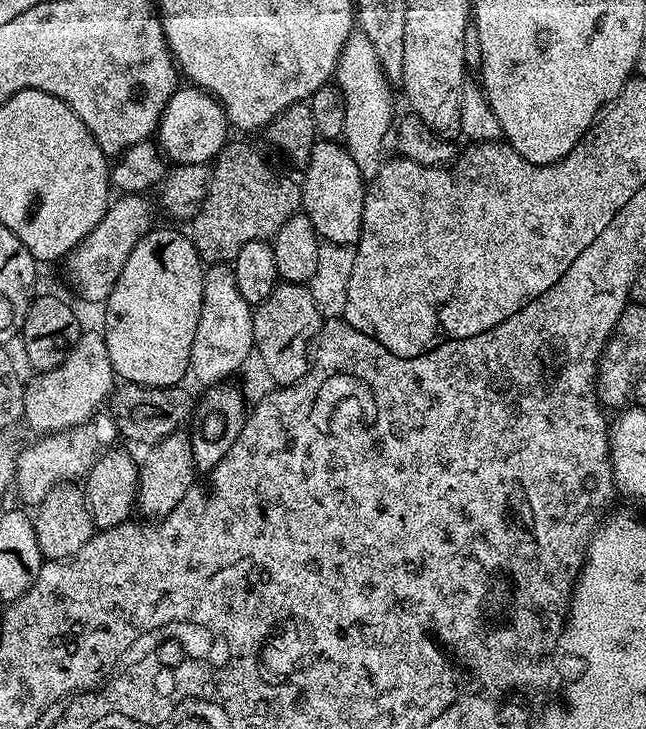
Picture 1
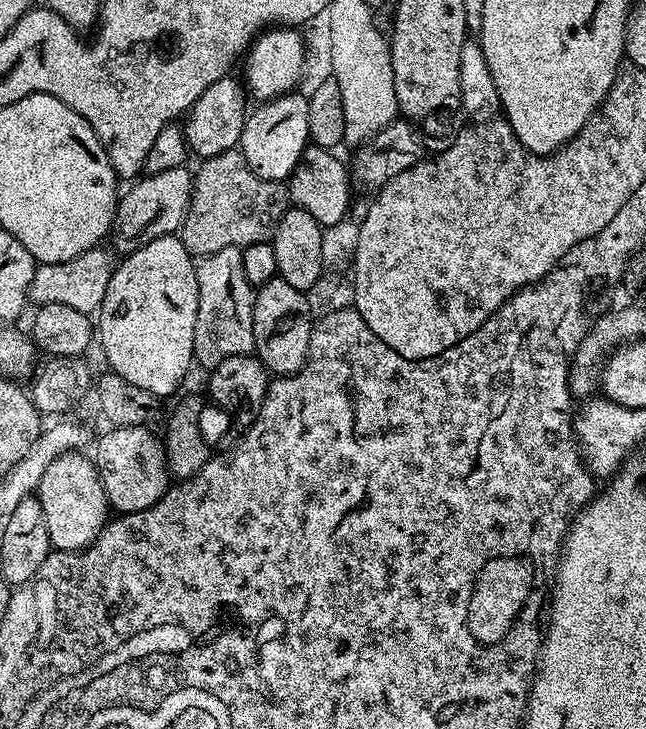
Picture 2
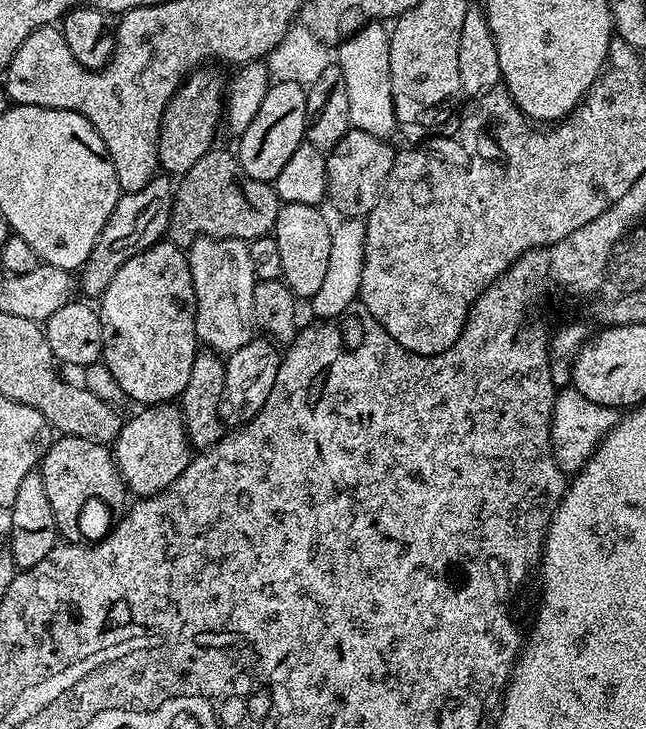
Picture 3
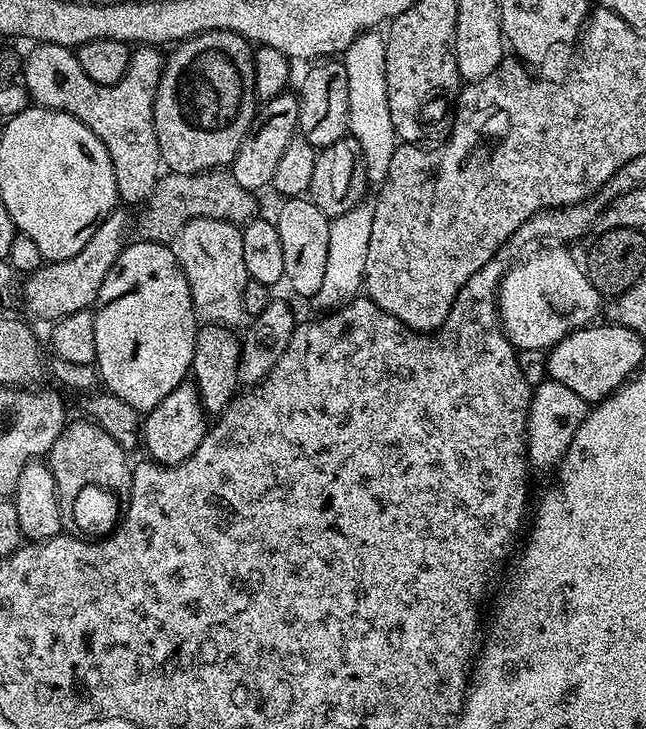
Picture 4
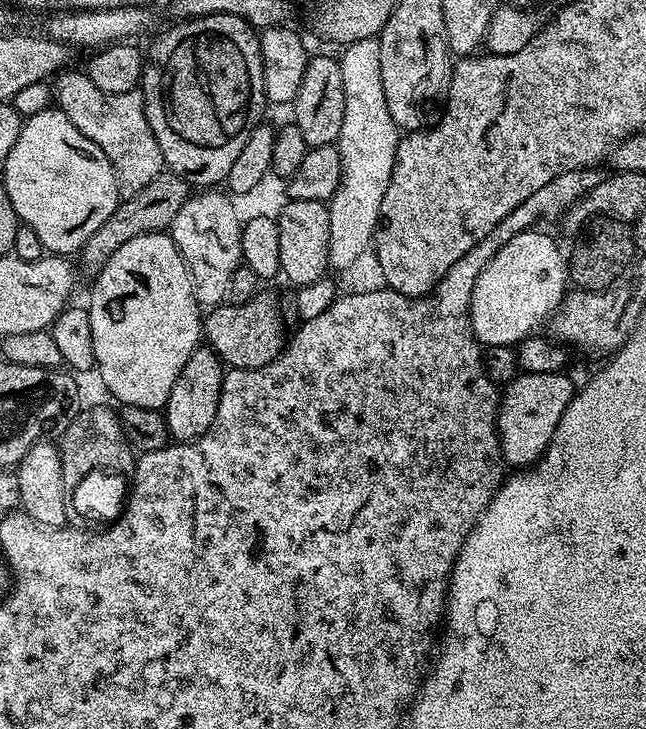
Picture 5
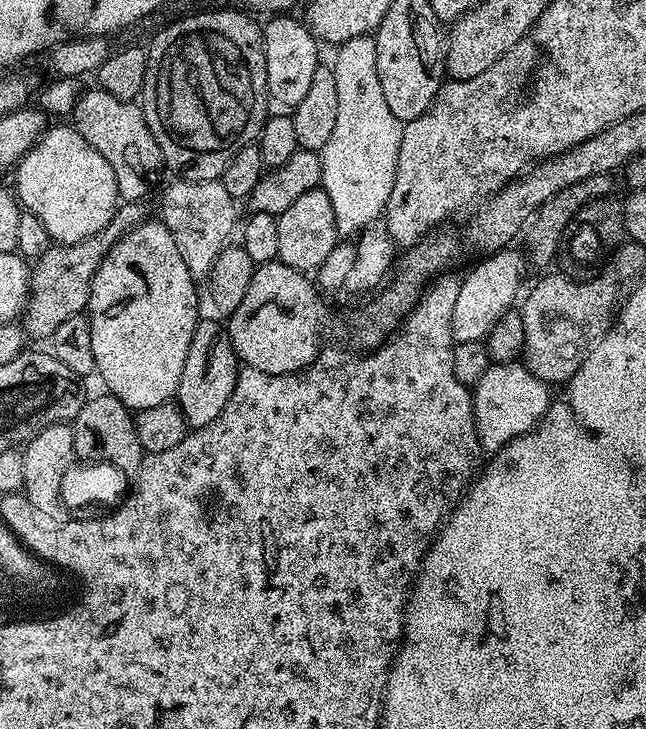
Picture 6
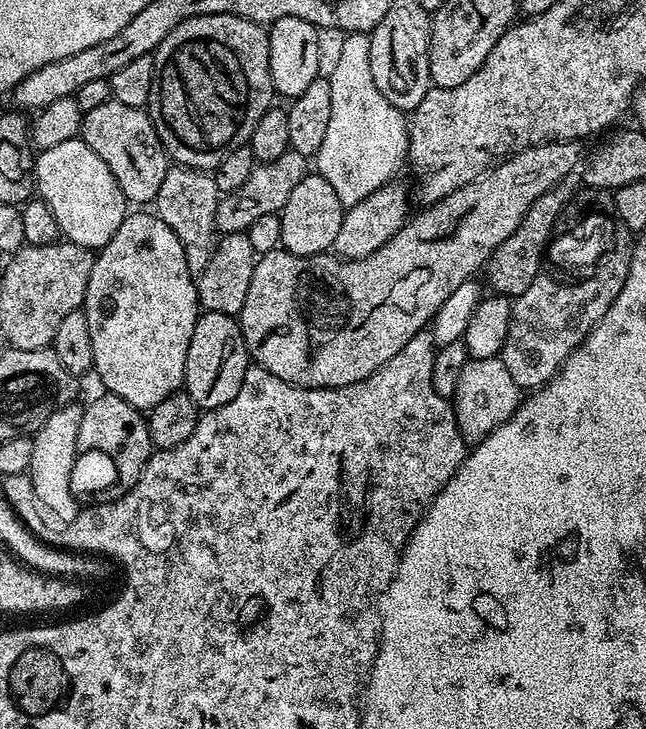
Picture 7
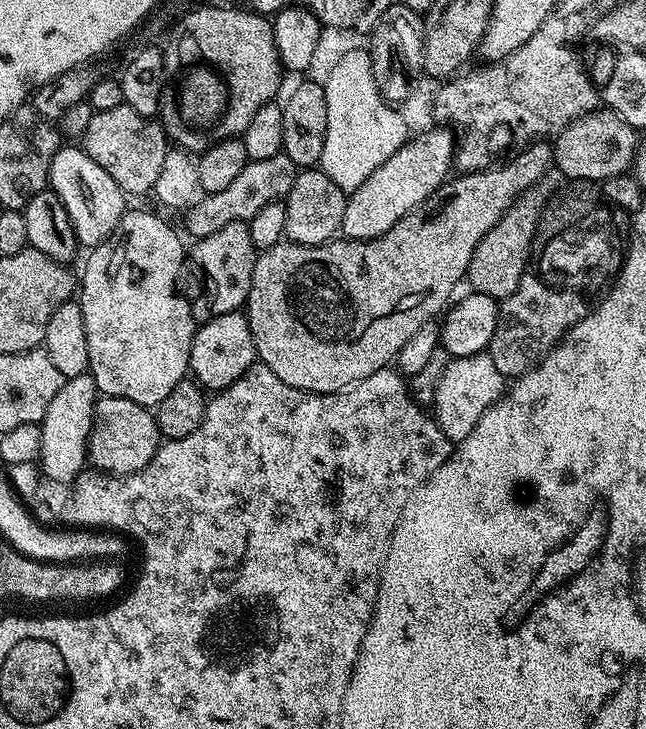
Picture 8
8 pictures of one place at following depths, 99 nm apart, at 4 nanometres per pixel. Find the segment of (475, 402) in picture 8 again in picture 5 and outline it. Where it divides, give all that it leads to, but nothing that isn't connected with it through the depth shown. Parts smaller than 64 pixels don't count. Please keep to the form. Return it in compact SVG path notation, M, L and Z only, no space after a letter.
M524 372L517 375L507 385L500 401L500 411L496 413L496 431L500 434L500 449L504 454L505 465L516 470L527 470L543 456L566 406L570 406L574 395L572 380L559 372Z

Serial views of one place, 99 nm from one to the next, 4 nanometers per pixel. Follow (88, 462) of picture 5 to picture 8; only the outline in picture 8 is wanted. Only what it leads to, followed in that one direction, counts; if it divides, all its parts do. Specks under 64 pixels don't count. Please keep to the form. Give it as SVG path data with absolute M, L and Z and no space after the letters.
M101 395L97 399L88 439L88 460L93 469L113 476L129 476L148 465L161 443L160 428L156 425L153 409L130 402L130 398Z

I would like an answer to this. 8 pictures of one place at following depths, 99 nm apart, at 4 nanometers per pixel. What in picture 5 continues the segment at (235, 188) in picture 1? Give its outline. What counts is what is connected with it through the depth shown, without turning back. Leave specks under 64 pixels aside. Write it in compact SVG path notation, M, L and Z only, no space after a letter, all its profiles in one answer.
M165 170L158 178L154 178L154 182L142 186L142 190L138 190L138 194L121 199L114 214L110 214L110 218L106 218L106 222L102 222L102 226L98 226L98 230L94 230L92 237L84 243L82 257L84 256L85 270L89 274L102 271L106 262L114 254L114 250L118 250L118 246L130 242L130 238L171 229L174 214L178 214L178 210L182 210L189 195L190 186L188 183L181 176L176 176Z

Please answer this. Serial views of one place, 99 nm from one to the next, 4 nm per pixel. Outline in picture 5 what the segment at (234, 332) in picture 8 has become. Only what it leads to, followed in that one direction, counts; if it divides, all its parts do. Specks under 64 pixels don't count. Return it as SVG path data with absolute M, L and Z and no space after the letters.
M197 346L190 354L190 358L186 358L186 366L182 366L182 374L178 374L178 382L174 382L174 390L170 390L170 398L162 409L168 435L173 441L196 440L202 434L206 434L206 430L210 430L214 422L214 414L218 414L218 398L222 394L225 371L225 365L220 357L207 346Z

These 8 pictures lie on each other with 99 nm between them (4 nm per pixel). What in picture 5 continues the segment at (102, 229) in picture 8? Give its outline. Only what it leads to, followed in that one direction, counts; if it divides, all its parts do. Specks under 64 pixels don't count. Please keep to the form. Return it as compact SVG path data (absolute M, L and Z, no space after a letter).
M56 106L23 121L18 140L6 158L2 182L21 225L38 234L45 253L63 257L72 254L68 252L79 253L94 230L114 214L122 199L110 158L106 158L106 154L102 154L102 150L98 150L98 146L94 146L94 142L90 142L90 138L86 138L86 134L82 134L82 130L78 130L78 126L74 126L74 122L70 122L70 118L66 118L66 114Z

